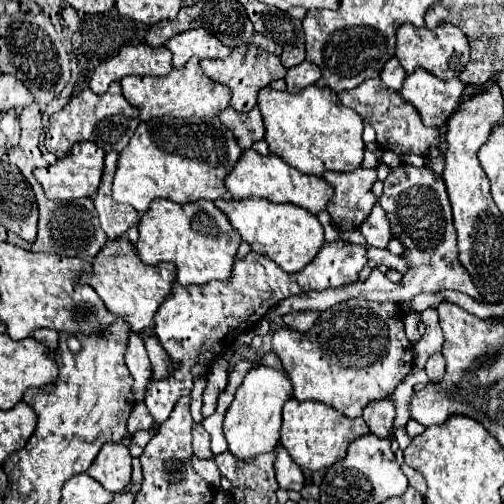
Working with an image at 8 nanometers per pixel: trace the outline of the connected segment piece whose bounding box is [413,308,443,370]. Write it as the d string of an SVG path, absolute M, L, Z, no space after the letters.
M427 308L421 312L421 322L425 324L425 334L423 338L413 346L413 352L415 352L415 368L423 370L425 364L427 364L427 358L433 354L433 352L439 352L441 346L443 346L443 332L441 332L441 326L439 326L439 320L437 320L437 310L435 308Z

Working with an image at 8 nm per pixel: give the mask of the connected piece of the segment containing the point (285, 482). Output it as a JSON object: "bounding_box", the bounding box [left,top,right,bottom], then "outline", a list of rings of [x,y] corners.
{"bounding_box":[275,442,303,490],"outline":[[[279,442],[275,446],[275,474],[277,474],[277,482],[279,488],[283,490],[301,490],[303,486],[303,472],[301,468],[291,460],[291,456],[287,454],[287,450],[283,448],[283,444]]]}

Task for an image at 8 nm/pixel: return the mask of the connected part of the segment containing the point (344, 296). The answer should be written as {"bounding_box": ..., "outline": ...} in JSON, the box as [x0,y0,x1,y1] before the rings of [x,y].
{"bounding_box":[267,164,479,318],"outline":[[[401,164],[399,168],[393,168],[383,182],[383,196],[379,204],[383,206],[387,220],[391,224],[393,238],[403,242],[405,252],[401,254],[407,260],[407,270],[403,274],[403,282],[393,284],[387,280],[387,276],[369,276],[365,282],[355,282],[343,288],[335,290],[321,290],[321,292],[307,292],[303,296],[291,296],[283,302],[279,302],[273,310],[269,310],[267,318],[285,316],[289,312],[299,310],[327,310],[335,304],[347,302],[349,298],[363,298],[373,302],[409,302],[411,296],[419,292],[439,292],[439,290],[459,290],[463,294],[469,294],[471,298],[479,300],[479,292],[475,290],[471,276],[465,268],[461,268],[457,260],[457,244],[455,244],[455,228],[453,228],[453,216],[449,198],[445,192],[445,182],[439,174],[435,174],[431,168],[415,168],[409,164]]]}

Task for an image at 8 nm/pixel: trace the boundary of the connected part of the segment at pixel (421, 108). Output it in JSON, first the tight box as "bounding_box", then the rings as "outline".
{"bounding_box":[399,68,463,128],"outline":[[[421,68],[405,76],[399,94],[403,100],[413,104],[429,128],[439,128],[457,110],[459,96],[463,92],[463,82],[459,78],[439,80]]]}

